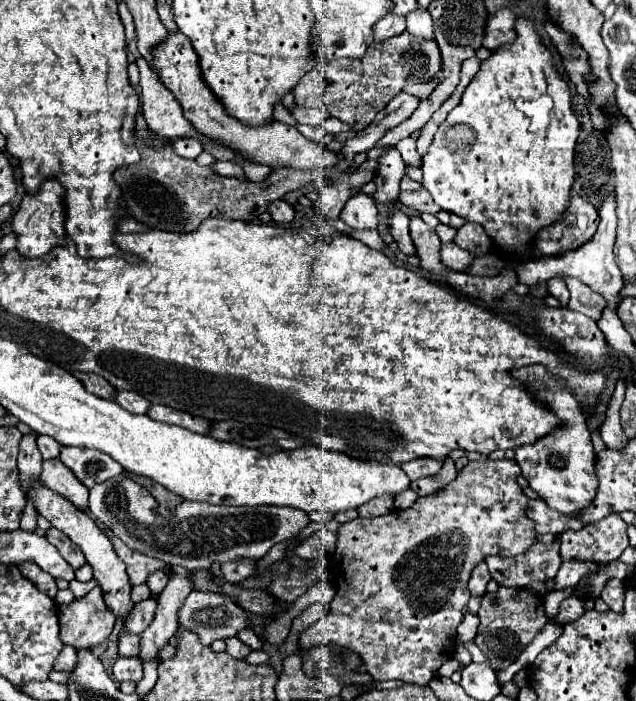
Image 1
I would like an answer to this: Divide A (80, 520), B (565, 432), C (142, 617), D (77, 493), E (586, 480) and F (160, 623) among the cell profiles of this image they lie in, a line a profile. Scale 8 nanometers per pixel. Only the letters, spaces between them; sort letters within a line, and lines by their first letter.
A
B E
C
D
F

